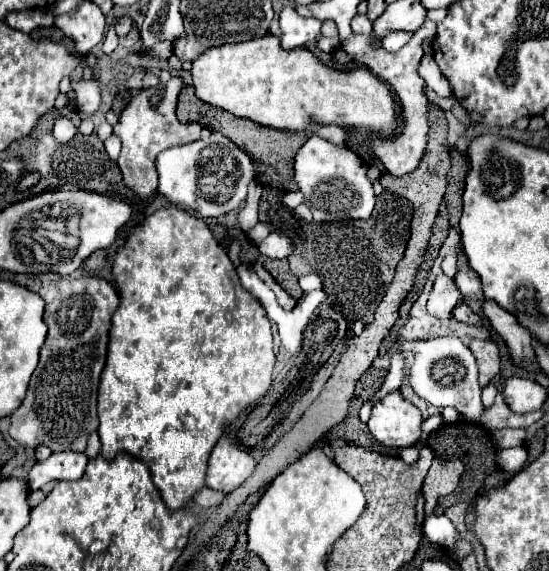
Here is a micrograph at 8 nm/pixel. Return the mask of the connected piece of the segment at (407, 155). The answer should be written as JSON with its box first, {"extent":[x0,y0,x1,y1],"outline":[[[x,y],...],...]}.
{"extent":[343,21,437,175],"outline":[[[427,21],[419,31],[415,31],[413,39],[401,47],[395,53],[387,53],[385,49],[373,49],[371,47],[371,35],[351,35],[349,41],[343,43],[343,49],[355,57],[357,63],[367,65],[369,71],[373,71],[381,81],[385,81],[395,95],[399,97],[401,103],[401,117],[403,117],[403,131],[399,131],[399,135],[395,139],[375,139],[373,141],[373,151],[377,153],[377,157],[381,159],[381,163],[385,165],[385,169],[391,175],[407,175],[411,171],[417,169],[421,155],[425,151],[425,141],[427,141],[427,97],[425,97],[425,81],[419,77],[417,73],[417,65],[419,59],[423,55],[423,41],[425,39],[433,39],[437,35],[437,23]]]}

